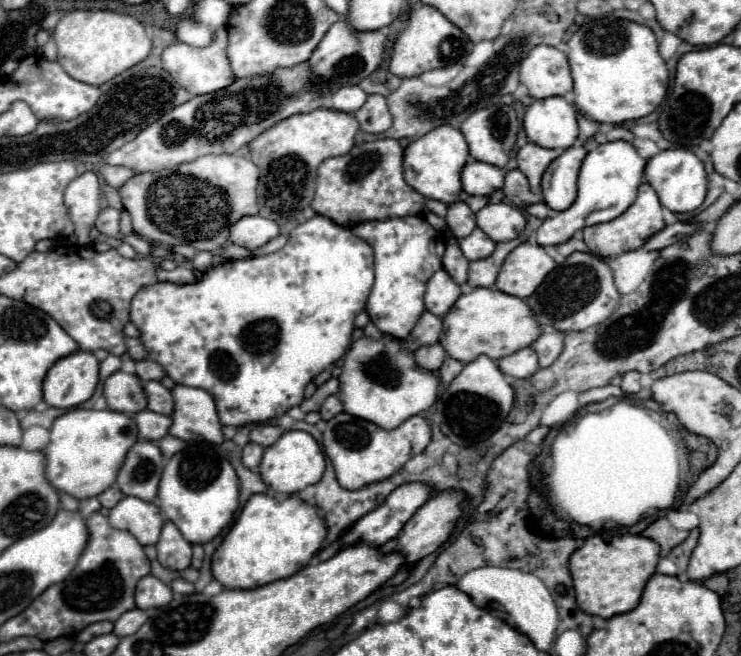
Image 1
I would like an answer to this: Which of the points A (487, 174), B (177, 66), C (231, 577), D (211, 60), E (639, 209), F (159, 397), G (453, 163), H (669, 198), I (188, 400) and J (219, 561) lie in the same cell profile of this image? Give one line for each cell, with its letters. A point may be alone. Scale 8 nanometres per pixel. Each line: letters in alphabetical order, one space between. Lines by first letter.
A
B D
C J
E
F
G
H
I

